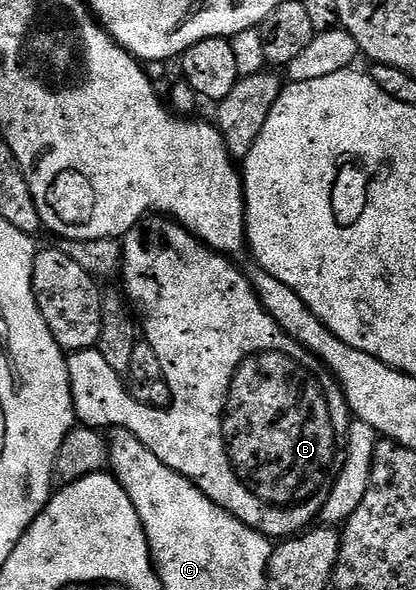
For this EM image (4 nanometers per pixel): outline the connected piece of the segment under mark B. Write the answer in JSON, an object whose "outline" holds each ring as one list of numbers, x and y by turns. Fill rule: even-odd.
{"outline":[[149,215,122,238,122,244,124,247,122,266,124,285,122,284,122,289,142,322,143,340,150,347,154,347,154,355,158,355,160,375,168,385,168,390,172,392,172,399,167,407,153,407,151,404,138,400,132,396,129,386,120,382,123,381,121,374,116,373,114,367,110,367,110,363,106,363,106,359,100,352,96,349,84,349,67,358,70,391,77,422,89,429,108,431,115,427,130,431,130,435,134,435,147,449,154,451,154,455,158,455,158,459,162,459,162,463,166,463,166,467,181,473,183,477,198,486,214,503,218,503,218,507,230,511,230,515,234,515,239,521,246,523,251,529,263,533,269,539,287,539,307,530,317,520,320,509,328,502,332,485,336,481,336,474,339,473,342,464,342,442,345,440,350,424,348,404,336,378,320,364,320,360,313,353,308,352,301,345,297,345,290,335,281,331,278,323,266,312,256,297,256,292,252,290,251,280,245,274,243,277,228,262,231,260,227,256,217,253,215,249,208,248,177,222,163,215]]}

